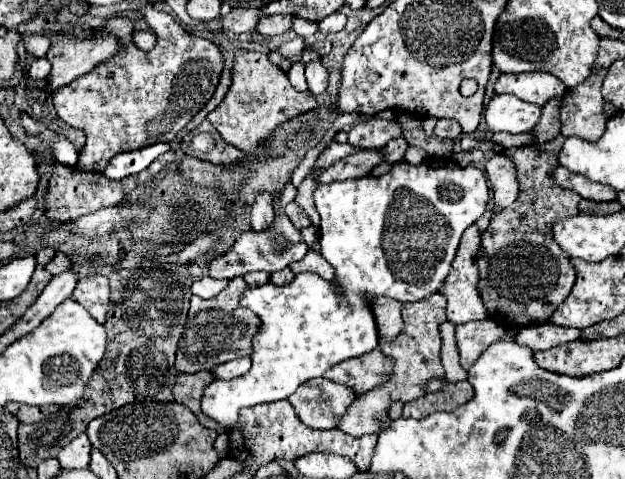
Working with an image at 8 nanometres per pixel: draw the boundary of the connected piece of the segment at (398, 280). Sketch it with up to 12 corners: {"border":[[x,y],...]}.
{"border":[[437,157],[319,185],[326,281],[249,287],[253,365],[203,413],[287,399],[373,351],[369,301],[437,293],[485,213]]}

